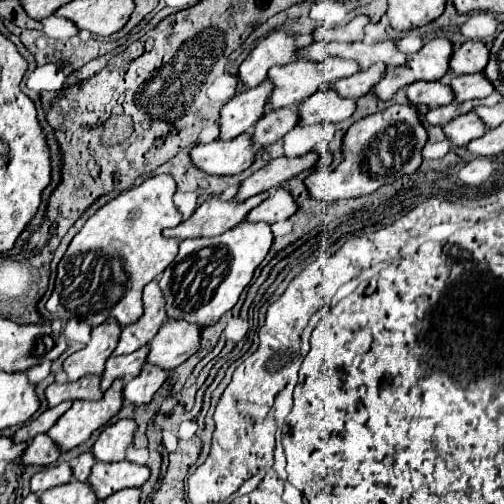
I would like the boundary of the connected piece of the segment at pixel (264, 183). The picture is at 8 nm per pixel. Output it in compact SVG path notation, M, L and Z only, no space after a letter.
M310 151L310 153L294 157L294 159L278 157L278 159L270 161L266 167L258 169L256 173L252 173L246 181L242 181L238 193L234 195L234 201L246 201L252 195L268 191L272 187L280 187L288 179L296 177L298 173L308 171L310 167L314 167L316 161L318 161L318 153L316 151Z

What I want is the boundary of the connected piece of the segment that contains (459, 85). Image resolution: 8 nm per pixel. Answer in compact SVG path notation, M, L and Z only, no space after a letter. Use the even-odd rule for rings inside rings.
M482 73L454 77L450 87L454 91L456 103L464 103L464 101L470 101L470 99L482 99L482 97L488 97L488 95L494 93L492 83Z

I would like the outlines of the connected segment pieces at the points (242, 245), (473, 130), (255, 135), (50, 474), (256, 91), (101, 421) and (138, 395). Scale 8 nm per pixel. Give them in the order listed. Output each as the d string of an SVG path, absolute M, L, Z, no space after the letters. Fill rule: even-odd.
M242 221L232 231L226 231L216 237L184 239L180 243L180 251L178 251L176 259L170 263L168 269L164 269L164 273L158 279L158 285L164 293L168 319L184 319L184 321L196 323L200 329L206 329L206 327L212 327L214 323L218 323L218 319L236 305L240 293L252 281L254 269L264 261L266 253L272 247L272 241L274 241L274 237L272 237L268 223L250 223L250 221Z
M476 113L460 115L444 125L444 135L452 141L454 147L464 147L472 139L482 137L484 133L486 133L486 125L480 121L480 117Z
M284 107L276 111L268 111L254 127L252 127L252 143L256 147L266 147L278 139L282 139L290 129L298 123L298 109Z
M58 463L58 465L52 465L40 473L36 473L32 477L32 491L36 493L42 493L46 489L52 489L60 483L68 483L72 479L72 467L68 463Z
M264 81L230 99L220 111L220 139L234 139L240 133L246 133L262 117L270 93L272 83Z
M116 379L100 401L74 401L72 407L48 431L48 437L66 453L84 443L96 429L106 425L122 405L122 379Z
M146 363L140 371L138 377L134 377L126 387L124 387L124 403L130 405L144 405L150 403L152 395L162 387L162 383L166 381L168 373L160 367L154 367L150 363Z

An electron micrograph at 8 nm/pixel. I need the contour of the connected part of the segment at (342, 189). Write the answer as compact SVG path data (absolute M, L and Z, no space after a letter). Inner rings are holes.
M392 105L380 113L368 115L356 121L342 139L342 163L336 169L316 169L304 185L308 195L322 201L334 203L340 199L352 199L368 195L386 183L392 183L408 173L414 173L422 163L422 147L426 143L426 129L418 121L414 105Z

